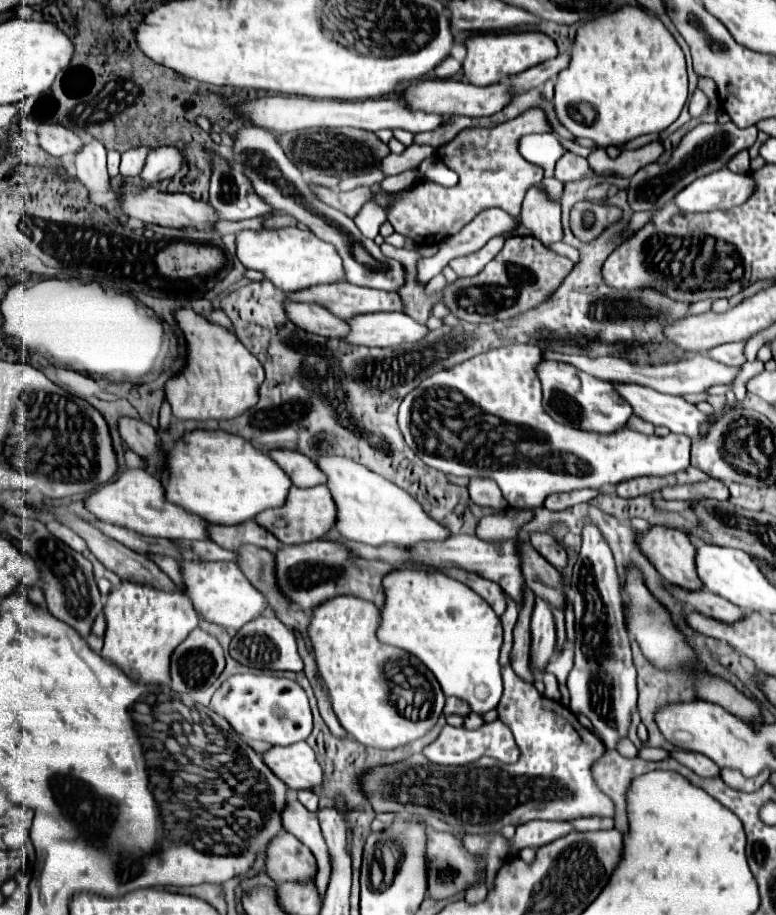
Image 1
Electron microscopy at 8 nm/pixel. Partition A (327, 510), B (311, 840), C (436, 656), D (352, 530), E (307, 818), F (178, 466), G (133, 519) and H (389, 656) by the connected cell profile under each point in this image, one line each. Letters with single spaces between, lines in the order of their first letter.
A
B E
C
D
F
G
H

